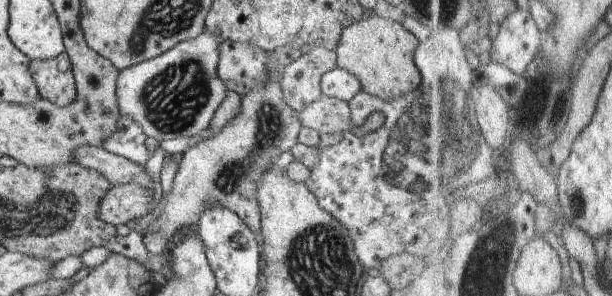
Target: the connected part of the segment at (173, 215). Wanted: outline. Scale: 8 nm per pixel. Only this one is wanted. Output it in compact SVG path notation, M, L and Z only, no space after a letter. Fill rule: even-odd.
M280 47L268 54L268 71L272 73L264 89L245 93L241 99L240 113L222 127L220 133L200 141L183 154L173 185L166 197L164 209L148 225L145 234L158 231L162 237L170 239L184 227L195 226L204 209L219 205L236 213L248 228L258 237L259 250L262 250L260 234L260 209L256 199L262 173L271 163L278 163L282 153L288 152L297 144L302 125L299 113L290 109L282 98L281 77L288 65L301 57L301 51L294 47Z

